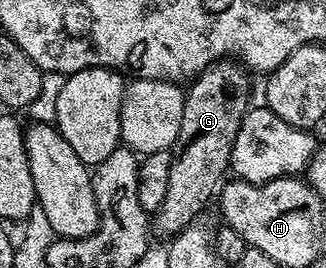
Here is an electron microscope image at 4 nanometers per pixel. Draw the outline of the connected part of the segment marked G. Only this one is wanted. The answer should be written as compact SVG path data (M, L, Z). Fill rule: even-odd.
M223 61L208 67L190 84L191 91L189 87L183 101L179 135L182 146L178 148L179 155L177 151L174 156L165 197L153 215L153 231L157 234L174 237L196 222L200 218L199 210L210 199L212 202L224 178L222 175L228 174L233 141L237 141L237 129L241 129L241 121L249 110L246 74L248 72L242 66Z

